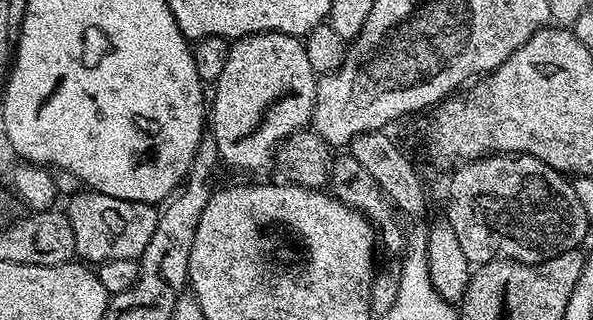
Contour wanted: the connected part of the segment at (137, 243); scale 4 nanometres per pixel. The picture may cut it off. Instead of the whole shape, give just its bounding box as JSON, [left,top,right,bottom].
[63,191,158,263]

